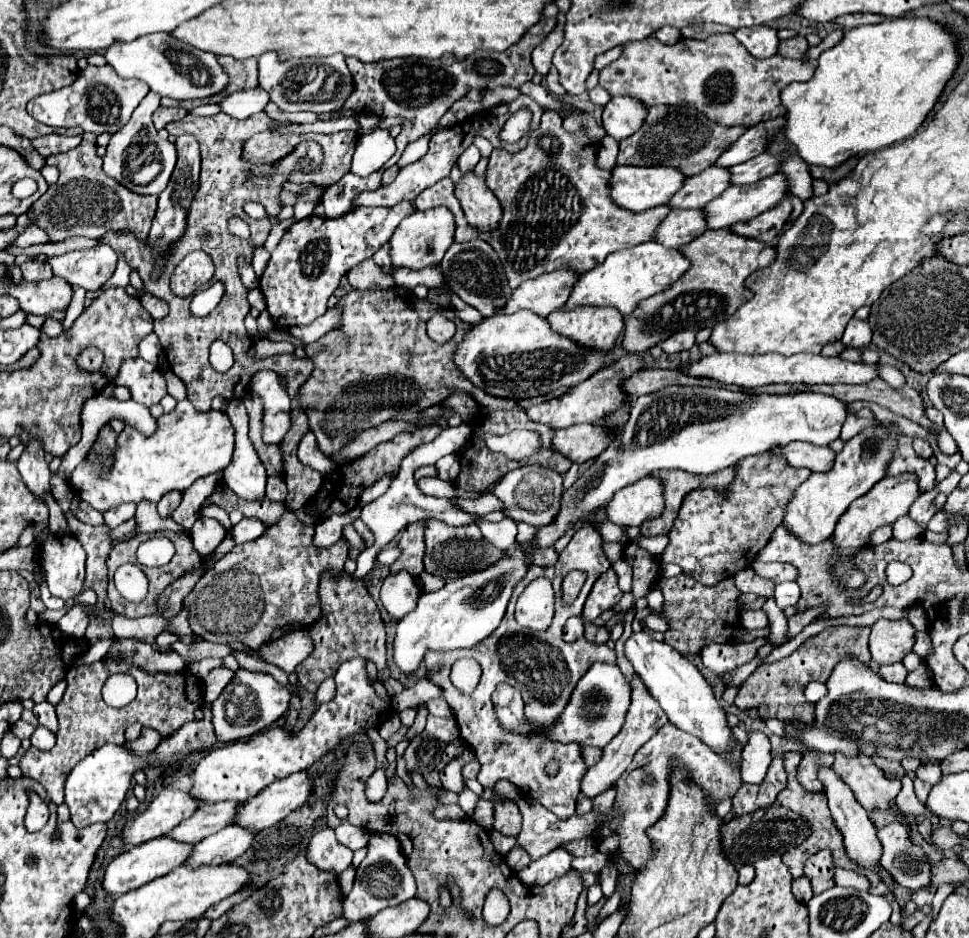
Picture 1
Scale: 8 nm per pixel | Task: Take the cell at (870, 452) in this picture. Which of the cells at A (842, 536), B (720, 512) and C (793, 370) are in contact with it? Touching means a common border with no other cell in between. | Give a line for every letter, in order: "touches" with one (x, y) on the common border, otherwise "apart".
A: touches (853, 501)
B: touches (793, 495)
C: apart

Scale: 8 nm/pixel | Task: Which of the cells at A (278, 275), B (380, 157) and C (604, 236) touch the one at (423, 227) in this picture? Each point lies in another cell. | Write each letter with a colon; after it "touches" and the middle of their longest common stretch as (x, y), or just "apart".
A: touches (399, 223)
B: apart
C: touches (450, 211)

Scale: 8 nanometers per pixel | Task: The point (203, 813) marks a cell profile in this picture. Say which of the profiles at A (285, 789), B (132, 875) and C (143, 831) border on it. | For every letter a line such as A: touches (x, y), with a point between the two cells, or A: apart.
A: touches (237, 812)
B: touches (179, 840)
C: touches (185, 819)

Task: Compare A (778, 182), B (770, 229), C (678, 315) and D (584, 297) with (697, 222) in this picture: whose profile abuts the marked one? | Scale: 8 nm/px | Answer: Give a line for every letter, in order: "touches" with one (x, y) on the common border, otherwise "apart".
A: touches (705, 217)
B: apart
C: touches (694, 238)
D: touches (665, 245)

